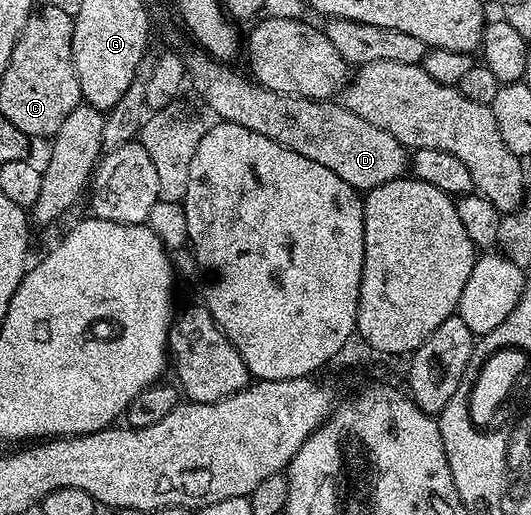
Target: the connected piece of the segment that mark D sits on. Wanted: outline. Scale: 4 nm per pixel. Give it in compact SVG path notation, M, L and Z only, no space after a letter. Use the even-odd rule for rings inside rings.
M203 51L186 56L186 72L191 85L206 105L222 121L237 123L274 139L304 158L320 163L358 191L368 191L402 176L409 167L409 153L390 132L362 119L343 103L311 100L271 91L248 76L243 77L226 62Z

